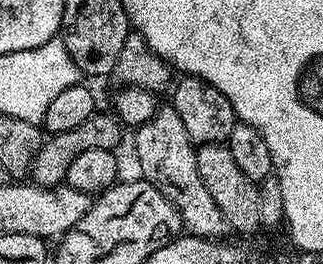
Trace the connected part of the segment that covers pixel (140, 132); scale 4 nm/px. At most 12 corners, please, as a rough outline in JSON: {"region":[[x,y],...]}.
{"region":[[173,105],[134,128],[138,174],[175,206],[186,234],[229,228]]}

